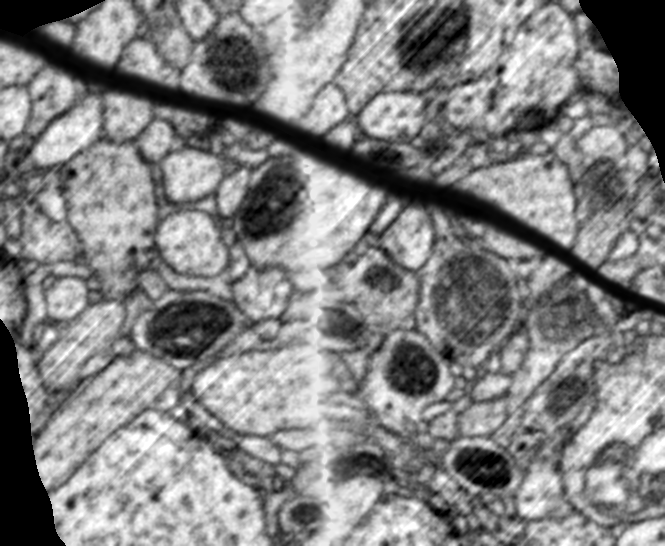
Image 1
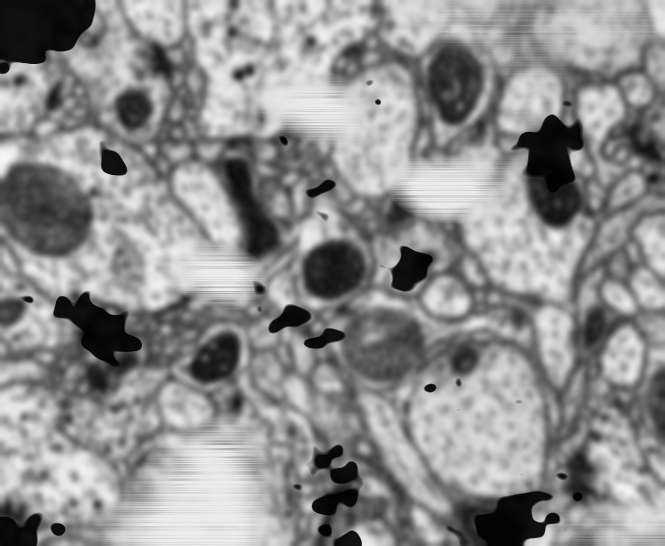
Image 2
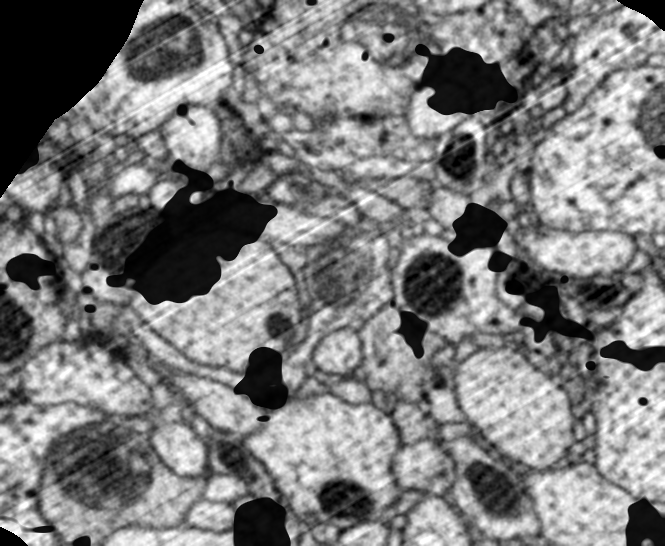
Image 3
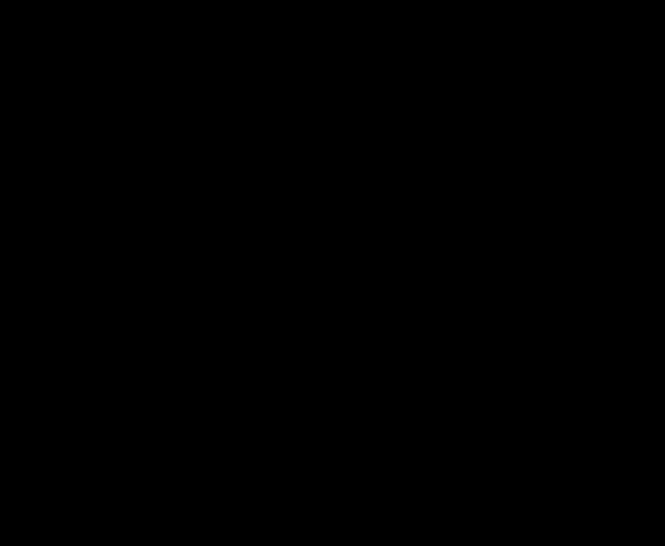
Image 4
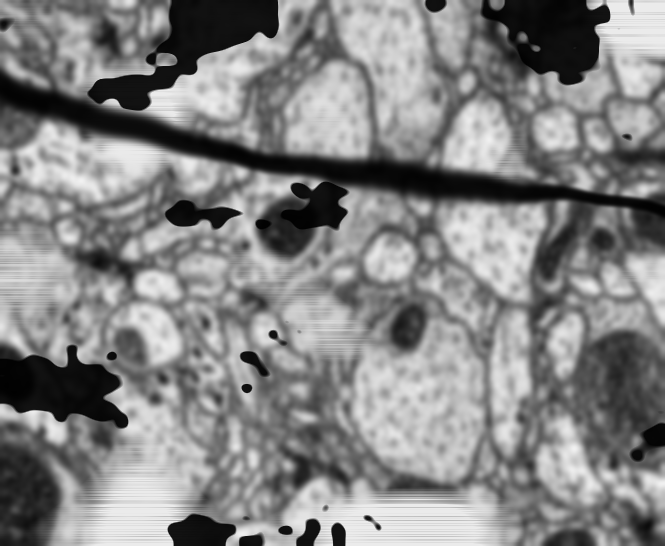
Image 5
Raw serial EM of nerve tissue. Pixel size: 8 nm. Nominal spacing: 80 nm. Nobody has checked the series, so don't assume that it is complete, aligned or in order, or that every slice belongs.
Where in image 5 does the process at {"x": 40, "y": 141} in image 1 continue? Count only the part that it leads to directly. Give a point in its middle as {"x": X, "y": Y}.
{"x": 639, "y": 78}

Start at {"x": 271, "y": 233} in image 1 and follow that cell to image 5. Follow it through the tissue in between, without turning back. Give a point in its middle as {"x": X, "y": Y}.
{"x": 490, "y": 210}

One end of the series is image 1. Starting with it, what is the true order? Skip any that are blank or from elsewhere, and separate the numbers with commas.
1, 2, 3, 5

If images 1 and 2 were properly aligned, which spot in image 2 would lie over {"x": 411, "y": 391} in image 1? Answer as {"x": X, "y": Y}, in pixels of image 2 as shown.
{"x": 310, "y": 267}

